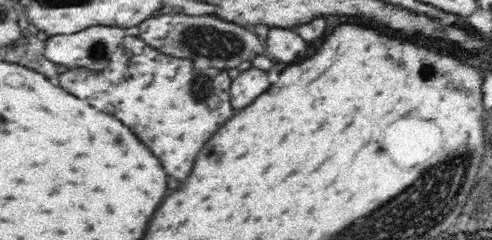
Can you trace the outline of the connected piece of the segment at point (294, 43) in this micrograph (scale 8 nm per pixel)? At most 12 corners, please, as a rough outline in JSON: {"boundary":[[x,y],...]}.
{"boundary":[[271,28],[269,52],[283,62],[307,54],[307,42],[285,28]]}

